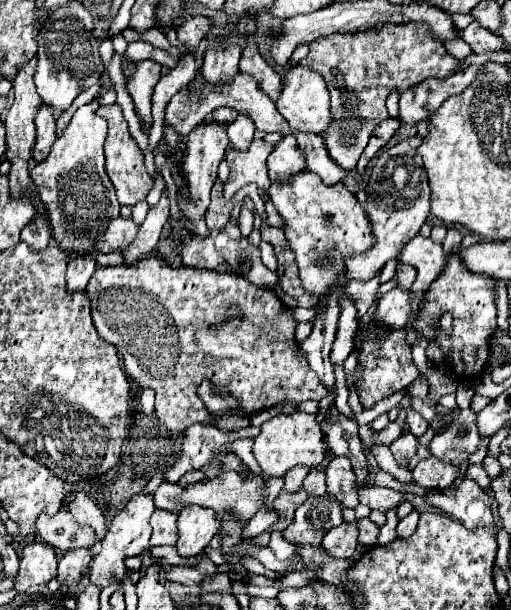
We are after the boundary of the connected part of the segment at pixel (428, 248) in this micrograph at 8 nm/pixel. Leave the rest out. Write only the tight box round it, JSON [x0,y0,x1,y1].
[399,235,447,315]

